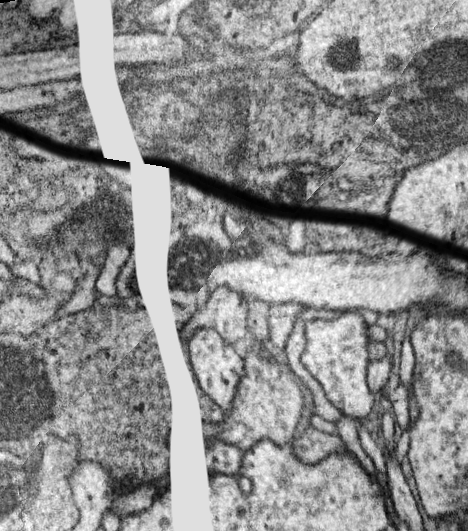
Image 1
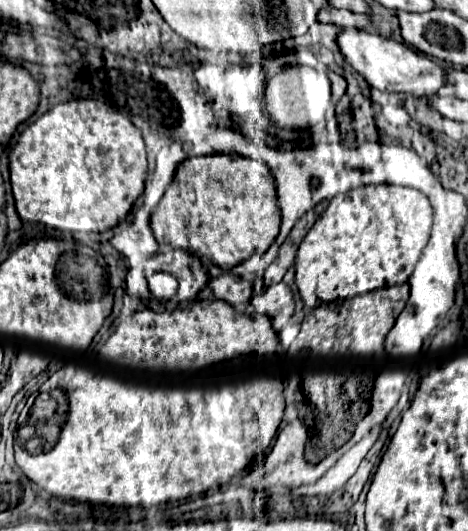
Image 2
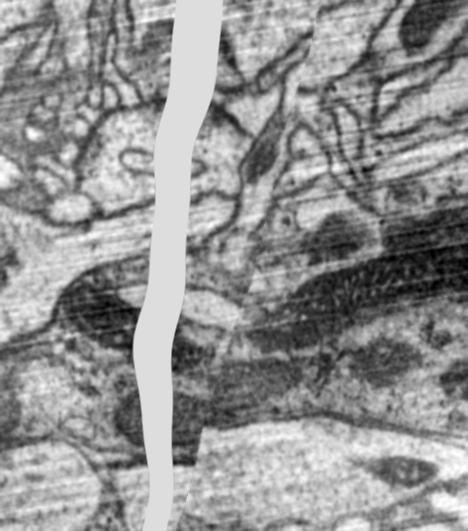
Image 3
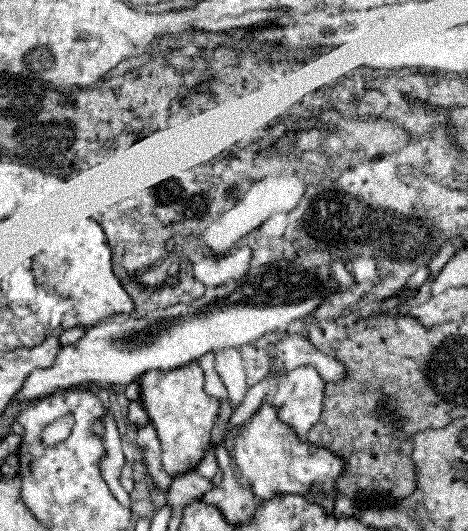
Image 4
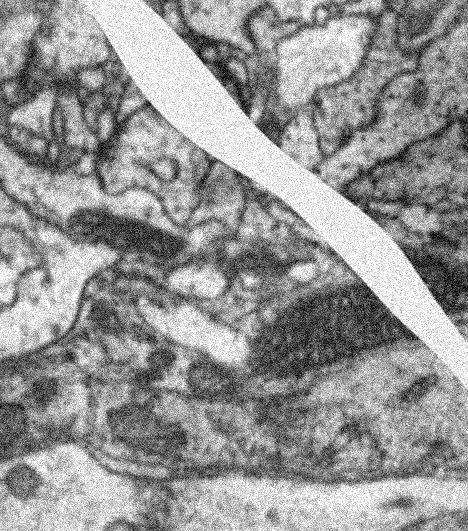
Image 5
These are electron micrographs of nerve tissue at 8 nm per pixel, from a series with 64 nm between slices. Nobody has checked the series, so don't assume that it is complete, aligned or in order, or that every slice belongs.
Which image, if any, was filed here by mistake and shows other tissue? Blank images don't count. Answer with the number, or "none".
2

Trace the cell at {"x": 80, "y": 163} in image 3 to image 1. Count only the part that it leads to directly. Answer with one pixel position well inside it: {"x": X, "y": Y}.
{"x": 336, "y": 356}

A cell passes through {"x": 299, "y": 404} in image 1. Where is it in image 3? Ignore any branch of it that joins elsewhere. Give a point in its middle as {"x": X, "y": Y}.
{"x": 333, "y": 46}

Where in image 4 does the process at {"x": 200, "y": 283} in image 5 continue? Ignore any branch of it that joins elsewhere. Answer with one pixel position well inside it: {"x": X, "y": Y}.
{"x": 215, "y": 270}

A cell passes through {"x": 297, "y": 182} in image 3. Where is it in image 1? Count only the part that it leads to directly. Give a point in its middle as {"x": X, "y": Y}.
{"x": 217, "y": 364}

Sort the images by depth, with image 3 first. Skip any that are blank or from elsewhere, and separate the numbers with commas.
3, 5, 4, 1

